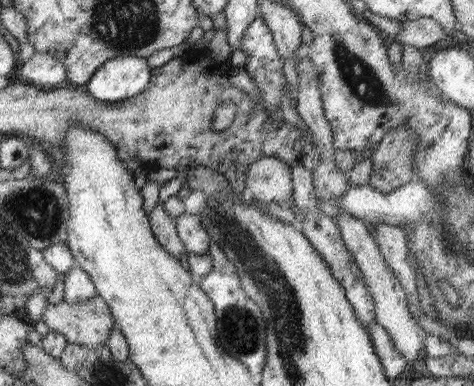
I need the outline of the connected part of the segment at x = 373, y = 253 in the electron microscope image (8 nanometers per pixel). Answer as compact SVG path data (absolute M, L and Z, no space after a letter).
M339 212L336 216L337 226L341 232L341 237L344 240L346 248L352 253L354 263L358 265L358 269L364 275L364 283L372 295L374 300L374 315L376 315L376 323L380 324L390 339L394 341L396 348L404 355L407 364L412 360L422 357L422 351L425 348L426 332L422 326L409 311L409 301L407 300L406 292L400 285L399 279L396 277L388 264L384 261L380 248L376 243L372 229L364 219L356 218L347 212Z

